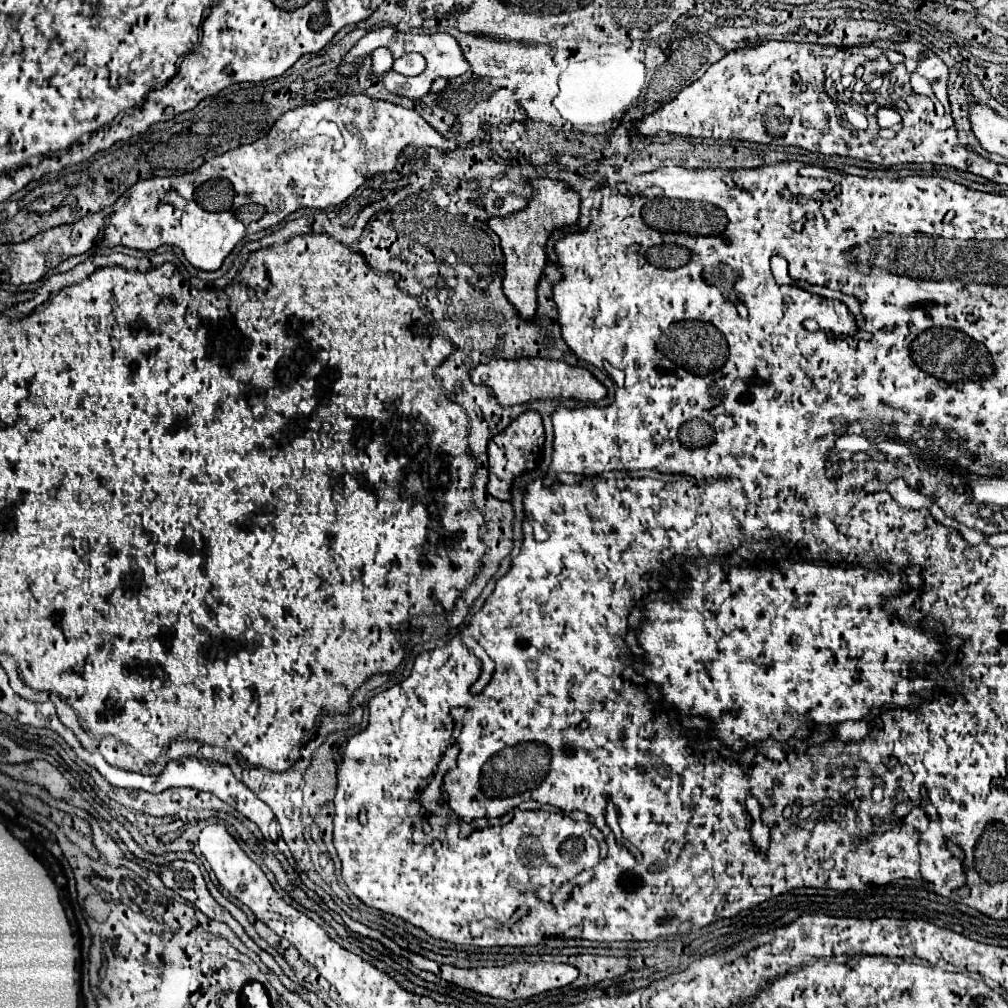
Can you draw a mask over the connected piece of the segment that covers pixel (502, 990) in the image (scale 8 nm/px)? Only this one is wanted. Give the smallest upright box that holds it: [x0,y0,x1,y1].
[381,935,579,999]

